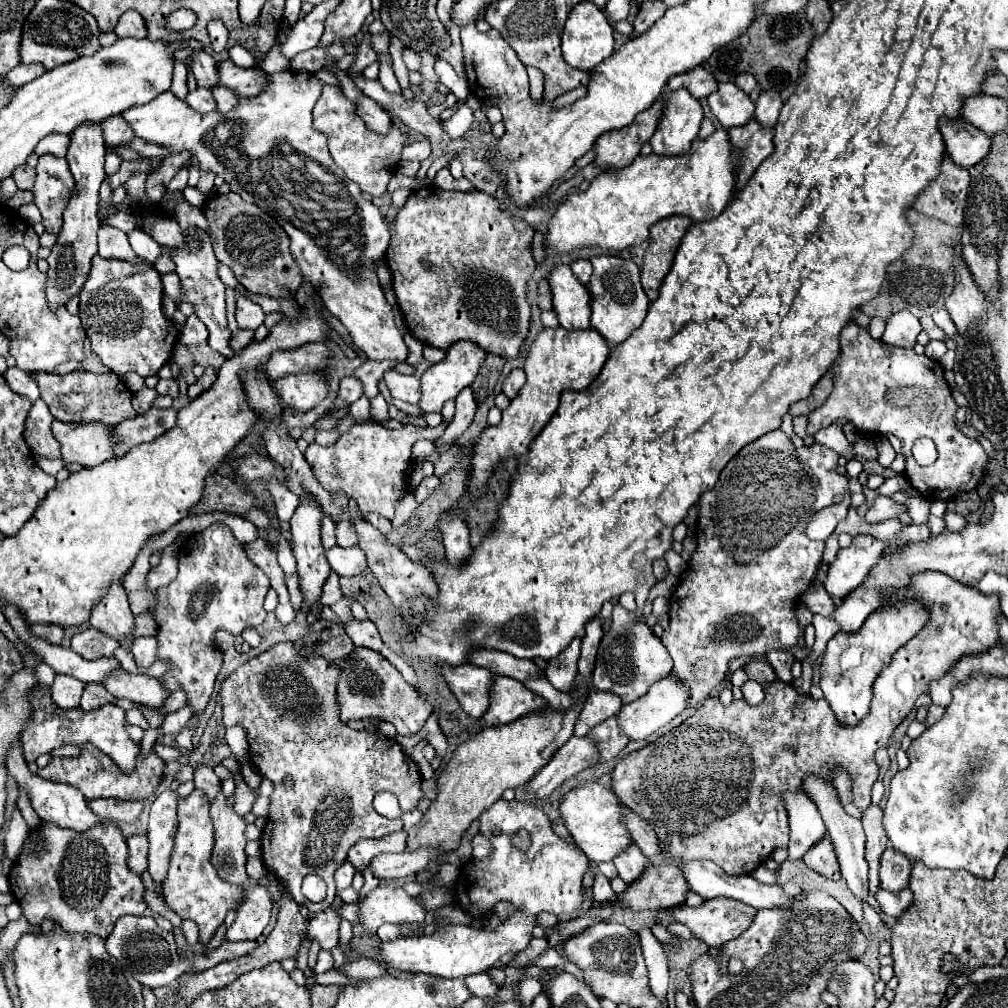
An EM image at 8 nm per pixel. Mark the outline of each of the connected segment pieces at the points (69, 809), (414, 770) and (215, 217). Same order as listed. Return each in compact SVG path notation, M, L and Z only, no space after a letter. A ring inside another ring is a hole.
M19 738L13 740L13 744L11 744L9 752L7 752L7 770L17 780L19 788L25 788L29 792L31 804L33 804L35 812L39 814L39 818L43 822L51 822L51 824L57 824L61 828L71 828L71 830L79 830L79 832L85 832L85 830L99 824L99 818L93 816L91 808L87 806L87 800L83 798L83 794L75 786L49 782L49 780L43 780L37 774L29 772L27 764L25 764L25 758L23 758L23 750L19 748Z
M291 642L277 644L267 652L249 658L239 666L221 686L223 702L223 722L225 726L243 726L247 730L251 762L263 778L275 784L271 794L267 824L261 834L261 858L265 868L279 876L287 894L305 904L311 912L321 912L329 908L335 900L335 870L347 860L349 848L361 838L383 838L391 832L403 828L403 820L389 820L375 812L373 798L377 792L393 792L399 800L403 812L413 810L423 798L421 774L417 764L403 754L401 746L393 740L377 738L375 730L353 730L339 720L339 710L335 702L335 684L339 670L333 662L321 656L301 658ZM291 776L291 788L285 786L285 778ZM307 874L317 874L327 882L327 896L323 902L313 904L301 894L301 882Z
M217 194L207 200L203 214L209 220L209 232L219 262L227 264L239 284L243 284L251 294L269 298L295 298L301 284L299 268L289 252L289 236L285 230L255 204L243 202L237 194L227 196Z

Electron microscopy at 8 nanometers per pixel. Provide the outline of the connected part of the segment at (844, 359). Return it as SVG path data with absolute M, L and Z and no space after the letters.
M849 322L843 328L839 342L841 356L831 366L833 390L829 398L809 414L807 434L813 436L821 428L831 426L837 418L853 422L861 434L893 434L903 444L911 486L917 488L927 500L945 502L959 492L975 490L985 476L987 454L977 440L967 438L957 428L957 404L951 398L941 364L927 356L915 354L915 350L875 340L867 328L855 322Z

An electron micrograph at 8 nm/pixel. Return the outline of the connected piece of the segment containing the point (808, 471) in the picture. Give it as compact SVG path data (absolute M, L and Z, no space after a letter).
M773 430L765 436L761 436L759 440L747 444L739 454L735 454L731 458L731 462L723 468L717 484L713 490L705 492L701 496L701 510L699 510L699 532L697 532L697 550L693 552L691 556L691 562L689 562L689 568L683 572L681 576L681 582L675 590L675 594L671 596L671 610L669 610L669 628L663 632L661 640L665 644L665 648L669 650L671 658L673 658L673 672L679 680L683 680L689 690L691 690L691 702L685 710L685 714L693 712L705 698L709 698L709 694L719 688L727 676L727 662L733 660L733 658L751 658L753 654L767 654L769 650L777 648L777 650L783 650L787 646L795 646L797 644L797 638L801 634L799 630L799 622L795 618L795 600L811 586L813 582L813 574L821 562L821 556L823 556L823 550L825 550L825 542L813 542L805 536L805 526L809 522L809 518L827 506L833 506L835 502L835 494L837 496L845 496L849 492L849 482L843 474L837 474L833 468L837 466L837 458L839 454L835 454L833 450L829 450L827 446L821 446L821 444L811 444L811 446L803 446L803 448L795 448L793 442L781 432L781 430Z

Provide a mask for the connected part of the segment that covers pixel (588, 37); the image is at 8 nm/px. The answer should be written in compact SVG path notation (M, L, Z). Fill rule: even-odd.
M579 2L569 12L569 18L561 34L561 48L565 62L585 72L593 70L599 62L603 62L607 56L613 54L613 28L609 26L605 14L593 2Z

